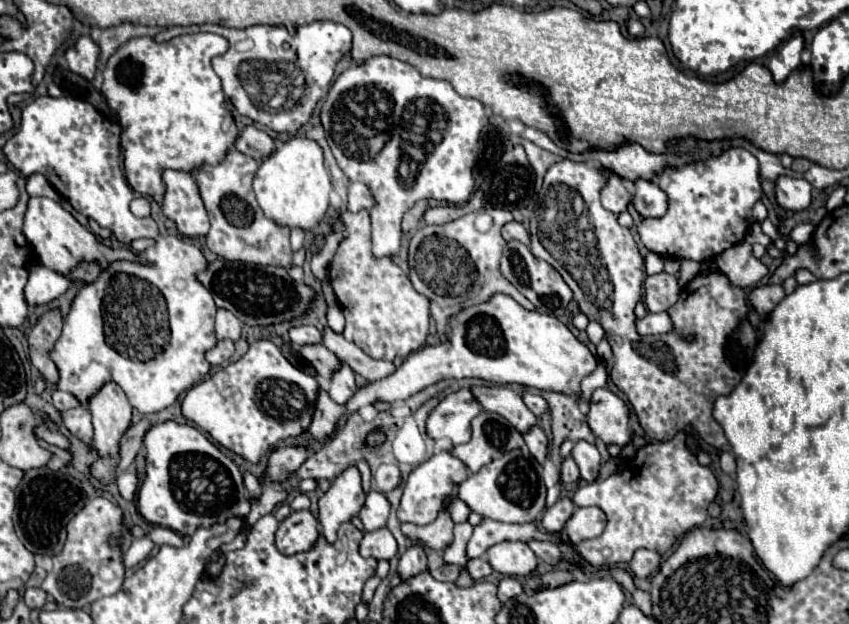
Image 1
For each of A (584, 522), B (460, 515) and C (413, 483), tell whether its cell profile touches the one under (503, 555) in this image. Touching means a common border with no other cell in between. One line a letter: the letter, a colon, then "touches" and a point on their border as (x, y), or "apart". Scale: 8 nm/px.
A: apart
B: apart
C: apart

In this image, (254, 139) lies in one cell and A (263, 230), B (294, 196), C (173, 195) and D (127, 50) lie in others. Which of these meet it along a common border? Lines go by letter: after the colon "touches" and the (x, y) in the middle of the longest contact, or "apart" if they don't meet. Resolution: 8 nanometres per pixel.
A: touches (246, 153)
B: touches (271, 153)
C: apart
D: touches (236, 136)

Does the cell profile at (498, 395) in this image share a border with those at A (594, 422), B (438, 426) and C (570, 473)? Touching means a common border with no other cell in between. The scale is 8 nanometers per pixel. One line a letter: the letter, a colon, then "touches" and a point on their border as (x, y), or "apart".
A: apart
B: touches (475, 398)
C: apart

